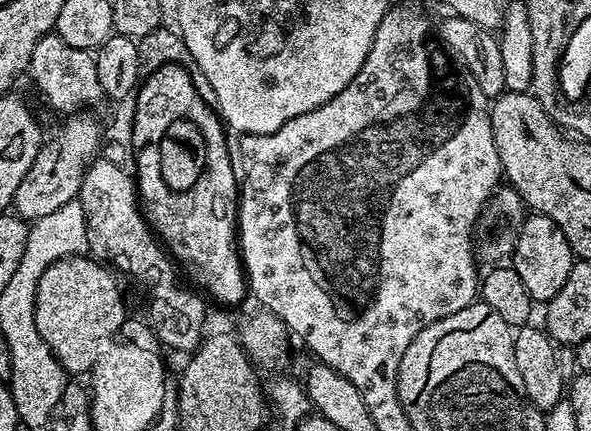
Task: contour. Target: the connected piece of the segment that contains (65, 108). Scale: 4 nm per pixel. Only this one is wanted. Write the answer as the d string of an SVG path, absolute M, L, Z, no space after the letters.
M51 31L36 43L35 50L31 53L28 73L34 76L39 91L46 96L46 101L52 108L59 109L62 115L73 115L90 107L86 105L94 105L98 100L103 100L104 94L96 75L94 59L95 54L91 50L68 47L64 39Z

